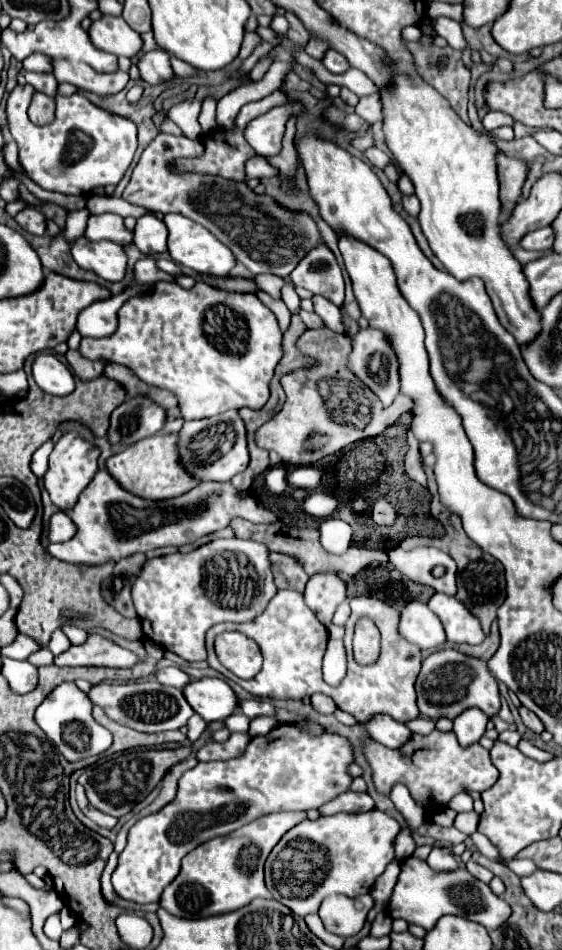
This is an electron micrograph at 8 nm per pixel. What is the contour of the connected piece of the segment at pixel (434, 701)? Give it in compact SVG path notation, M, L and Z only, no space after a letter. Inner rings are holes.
M455 648L437 650L423 660L423 668L419 672L415 690L421 716L431 720L439 718L455 720L461 712L469 708L479 708L489 718L499 712L499 684L489 672L487 662L483 658L467 656Z

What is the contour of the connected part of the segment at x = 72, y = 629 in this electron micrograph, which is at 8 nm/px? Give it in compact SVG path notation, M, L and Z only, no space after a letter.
M68 622L62 626L62 630L72 645L80 645L87 640L87 632L85 632L85 630L81 630L81 628L77 628L77 626L71 626Z

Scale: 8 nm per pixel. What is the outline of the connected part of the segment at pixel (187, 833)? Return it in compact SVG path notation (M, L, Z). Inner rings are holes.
M279 724L265 736L251 738L247 750L239 758L231 758L227 762L205 762L197 764L195 768L187 770L179 778L177 796L173 802L169 802L165 808L161 808L155 814L149 814L133 824L129 830L127 846L119 854L119 866L113 872L113 888L115 892L131 902L137 904L149 904L159 902L165 886L173 882L173 878L179 874L181 858L197 848L199 844L217 838L221 834L229 834L259 816L281 812L281 810L317 810L323 804L331 802L339 794L347 792L353 776L347 772L347 768L353 764L353 746L349 740L335 736L335 734L321 734L313 736L301 728L301 724Z

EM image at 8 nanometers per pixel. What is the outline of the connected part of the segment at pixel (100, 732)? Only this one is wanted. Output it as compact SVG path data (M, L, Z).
M63 682L43 700L43 704L35 712L35 722L39 724L39 728L55 742L59 752L71 762L83 760L89 756L97 756L97 754L109 750L113 744L111 732L93 720L91 706L93 704L91 704L89 696L85 692L81 692L75 686L75 682Z

